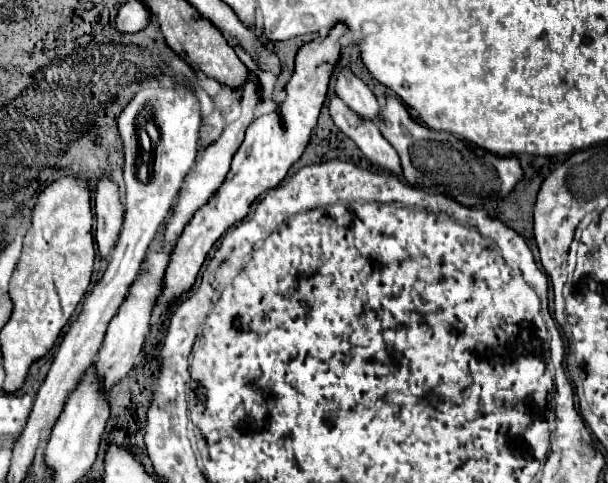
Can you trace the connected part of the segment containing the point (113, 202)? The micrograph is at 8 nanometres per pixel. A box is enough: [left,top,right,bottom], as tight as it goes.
[95,176,123,254]

